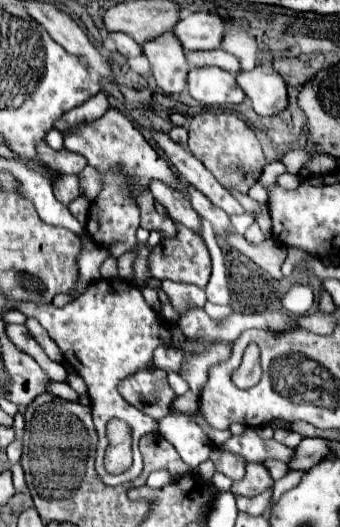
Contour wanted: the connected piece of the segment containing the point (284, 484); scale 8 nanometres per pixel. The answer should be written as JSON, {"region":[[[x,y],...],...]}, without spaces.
{"region":[[[293,472],[293,474],[287,474],[287,476],[274,482],[271,505],[279,500],[283,492],[295,487],[295,484],[301,480],[301,474],[303,474],[303,472]]]}

